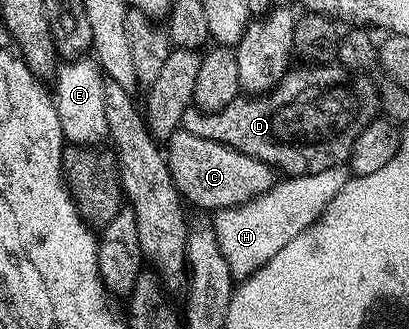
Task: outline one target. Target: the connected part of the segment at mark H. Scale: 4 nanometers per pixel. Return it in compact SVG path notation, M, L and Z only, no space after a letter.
M345 167L320 170L320 174L286 176L279 179L264 194L252 198L235 208L220 208L213 213L214 237L228 262L228 270L235 278L254 275L260 266L264 266L296 234L308 230L324 214L324 210L344 190L348 172Z

